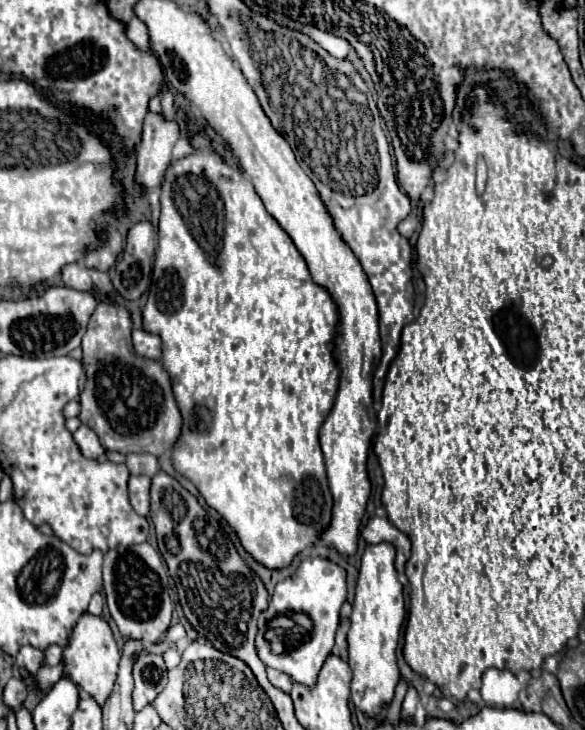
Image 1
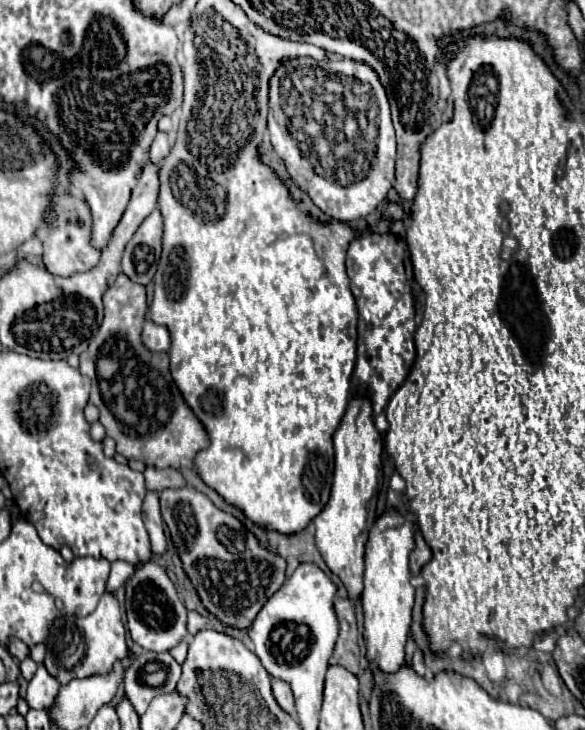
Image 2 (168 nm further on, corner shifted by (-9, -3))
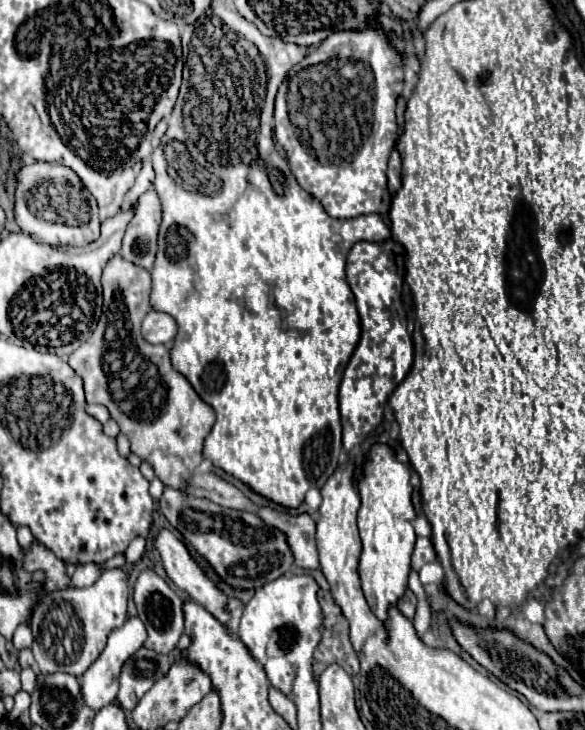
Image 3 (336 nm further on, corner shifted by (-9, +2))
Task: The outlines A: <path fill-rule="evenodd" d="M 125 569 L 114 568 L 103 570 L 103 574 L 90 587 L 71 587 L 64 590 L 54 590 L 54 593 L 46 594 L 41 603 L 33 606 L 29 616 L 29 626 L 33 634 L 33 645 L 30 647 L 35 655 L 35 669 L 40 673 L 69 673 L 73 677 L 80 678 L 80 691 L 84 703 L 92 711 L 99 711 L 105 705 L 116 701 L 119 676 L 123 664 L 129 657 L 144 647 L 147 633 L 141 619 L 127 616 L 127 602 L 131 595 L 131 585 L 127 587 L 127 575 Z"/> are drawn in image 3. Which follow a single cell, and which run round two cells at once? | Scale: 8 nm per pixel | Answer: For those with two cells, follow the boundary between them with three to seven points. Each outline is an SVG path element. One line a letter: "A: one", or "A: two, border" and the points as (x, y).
A: two, border (128, 618), (108, 636), (105, 646), (80, 677)

